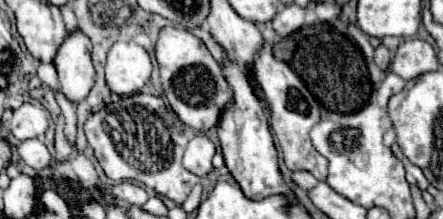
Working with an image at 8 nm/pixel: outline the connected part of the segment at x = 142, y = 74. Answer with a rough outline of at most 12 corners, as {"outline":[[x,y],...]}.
{"outline":[[134,41],[114,43],[106,63],[112,93],[138,93],[152,61]]}

